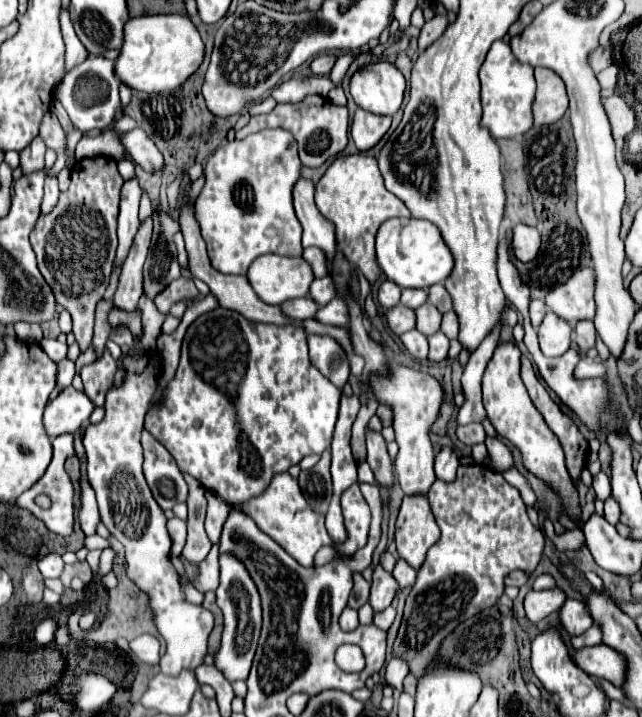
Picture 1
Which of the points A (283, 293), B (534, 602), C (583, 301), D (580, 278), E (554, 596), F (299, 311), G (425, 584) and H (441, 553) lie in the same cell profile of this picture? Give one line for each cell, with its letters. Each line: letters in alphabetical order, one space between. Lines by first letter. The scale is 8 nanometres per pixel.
A
B E
C D
F
G H

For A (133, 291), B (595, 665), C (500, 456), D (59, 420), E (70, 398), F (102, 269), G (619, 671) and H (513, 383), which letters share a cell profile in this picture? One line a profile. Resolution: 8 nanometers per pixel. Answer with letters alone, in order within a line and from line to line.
A
B G
C
D E
F
H

